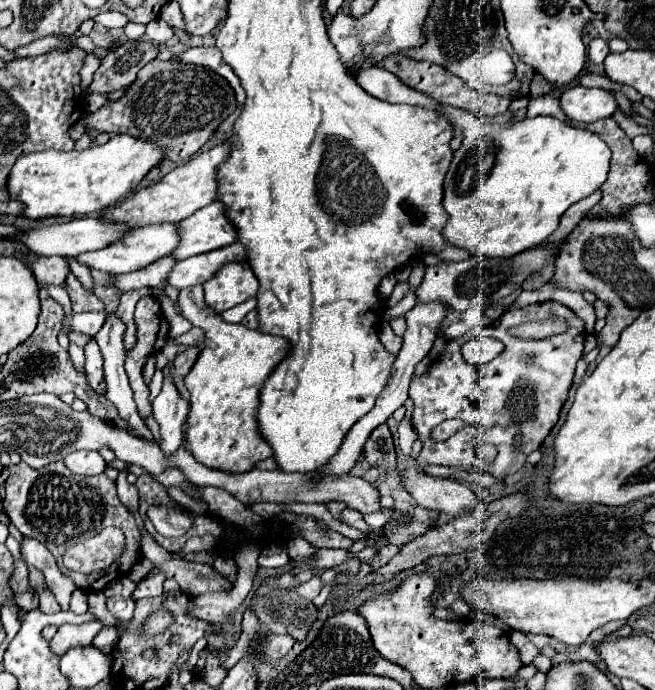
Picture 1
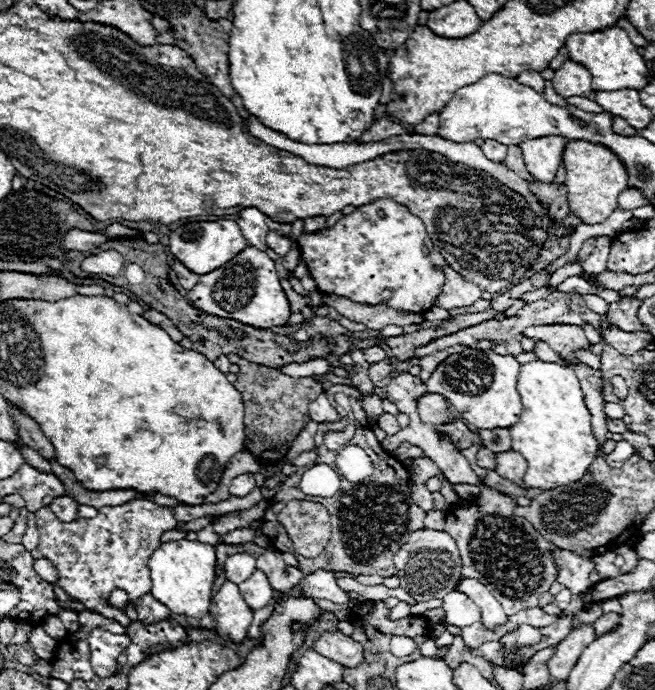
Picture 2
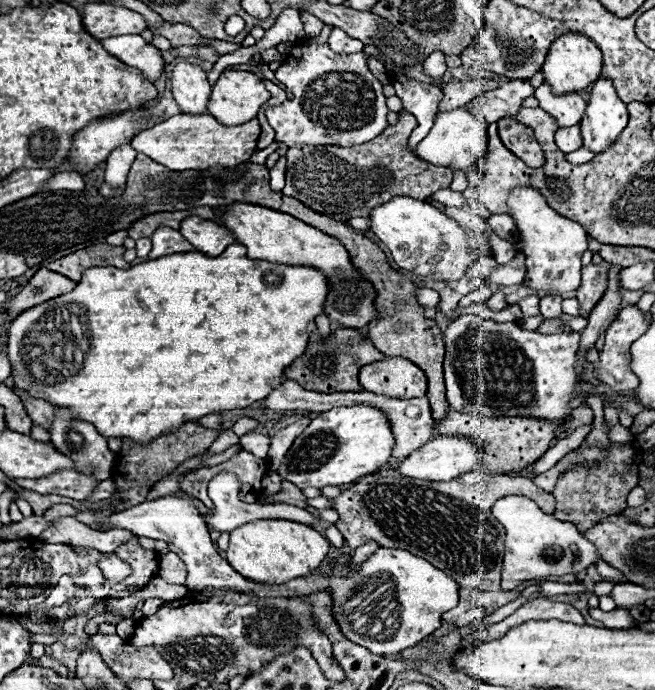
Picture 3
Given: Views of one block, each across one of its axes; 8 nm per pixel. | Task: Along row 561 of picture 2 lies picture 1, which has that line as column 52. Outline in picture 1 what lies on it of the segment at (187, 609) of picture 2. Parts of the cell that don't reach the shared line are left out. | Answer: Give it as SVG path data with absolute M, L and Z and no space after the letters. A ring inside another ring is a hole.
M118 134L102 146L92 144L82 152L44 150L20 156L8 176L8 192L12 200L26 204L22 212L26 218L88 216L128 198L138 188L142 178L164 160L166 150L158 148L158 144Z

